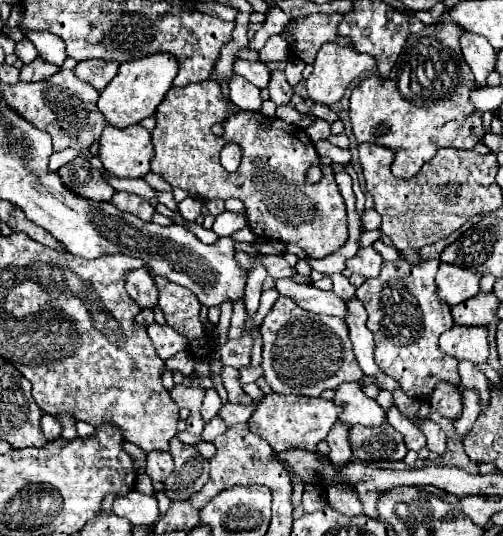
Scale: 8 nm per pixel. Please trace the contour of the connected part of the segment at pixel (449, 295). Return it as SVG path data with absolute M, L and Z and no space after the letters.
M440 263L438 275L436 275L438 295L448 305L458 305L458 303L474 297L480 291L480 279L482 279L480 275L476 275L464 267Z

